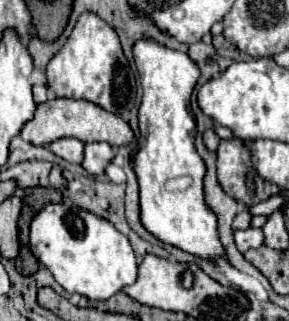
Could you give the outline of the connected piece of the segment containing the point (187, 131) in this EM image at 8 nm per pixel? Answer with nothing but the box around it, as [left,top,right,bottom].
[133,39,221,259]

